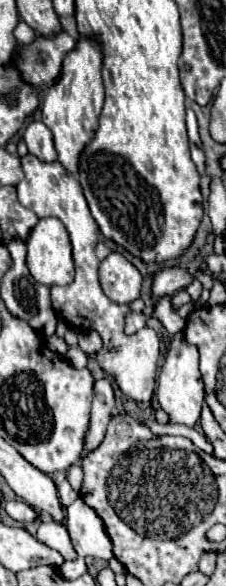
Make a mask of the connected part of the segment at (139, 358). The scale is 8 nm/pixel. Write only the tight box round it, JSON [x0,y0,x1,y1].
[17,155,160,403]

